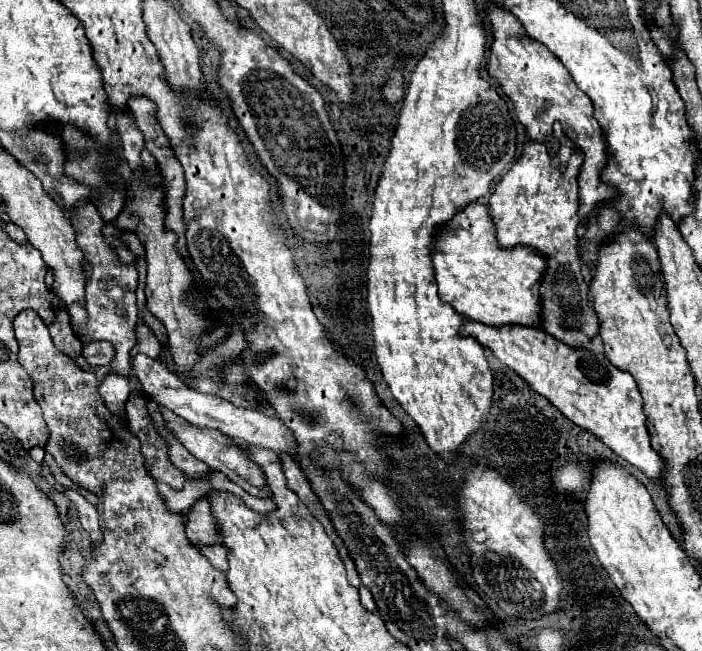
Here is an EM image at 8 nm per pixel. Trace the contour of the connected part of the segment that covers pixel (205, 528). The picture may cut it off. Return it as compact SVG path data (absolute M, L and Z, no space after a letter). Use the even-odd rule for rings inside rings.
M199 500L191 506L187 516L187 538L193 540L197 546L209 546L217 544L221 538L217 534L217 522L209 512L209 502Z

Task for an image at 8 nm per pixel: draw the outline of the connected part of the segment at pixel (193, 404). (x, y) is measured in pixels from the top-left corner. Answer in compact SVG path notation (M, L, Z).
M137 354L133 358L133 370L135 370L135 376L141 382L143 390L151 396L151 400L155 400L159 406L169 408L171 412L179 414L181 418L189 420L191 424L221 430L225 436L229 436L229 438L233 438L241 444L271 448L277 454L281 454L281 452L293 454L295 452L295 442L293 442L293 436L291 436L289 428L275 414L249 410L249 408L239 408L239 406L233 406L231 402L227 402L219 396L199 394L193 388L185 388L185 382L181 378L171 374L159 360L149 358L145 354Z

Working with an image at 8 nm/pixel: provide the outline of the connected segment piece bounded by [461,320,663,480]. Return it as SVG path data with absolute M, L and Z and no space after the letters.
M467 320L461 326L461 336L471 336L483 348L489 348L505 366L515 370L521 380L557 406L571 422L593 432L615 454L643 470L649 478L659 480L663 460L649 444L641 394L631 374L615 368L603 354L597 356L591 350L587 350L587 354L585 350L573 350L533 326L509 324L495 328Z

